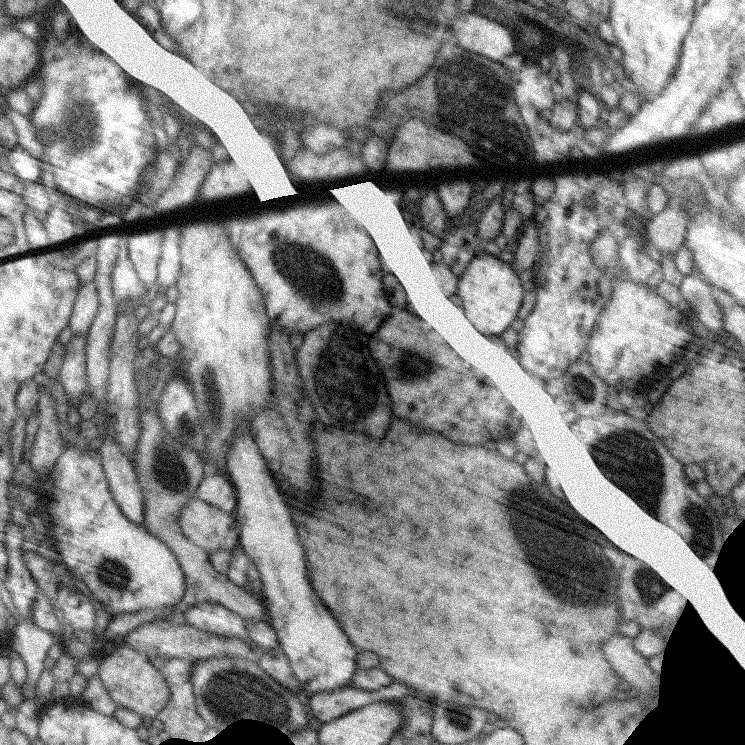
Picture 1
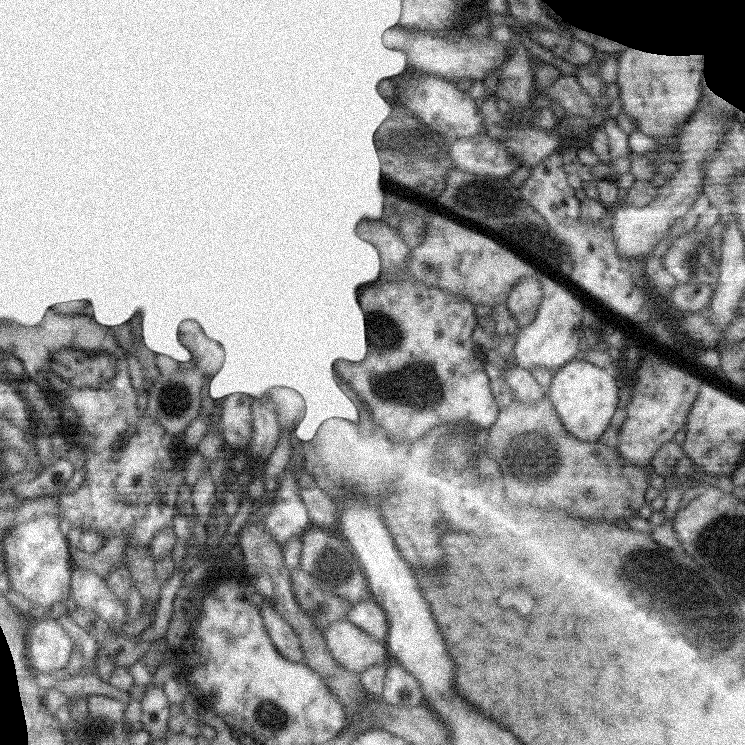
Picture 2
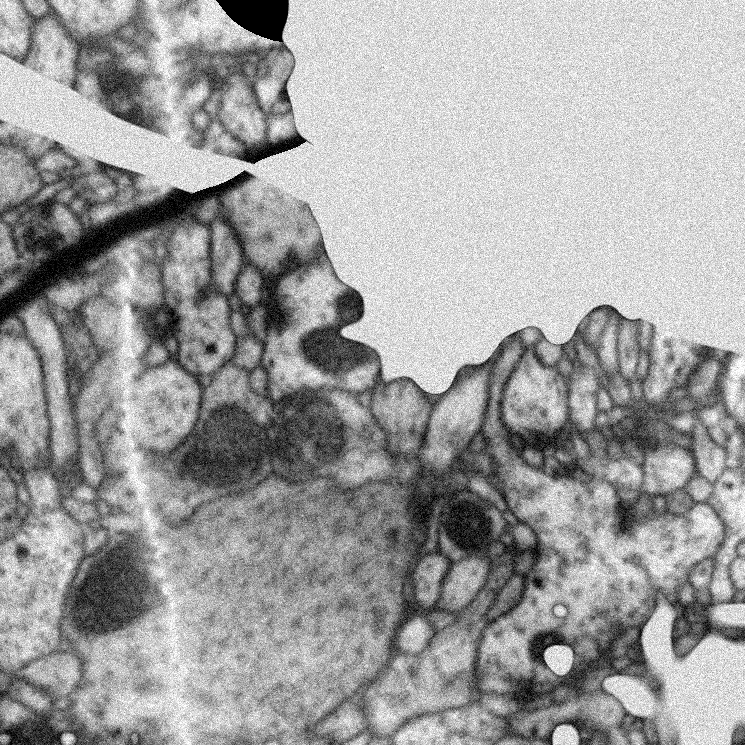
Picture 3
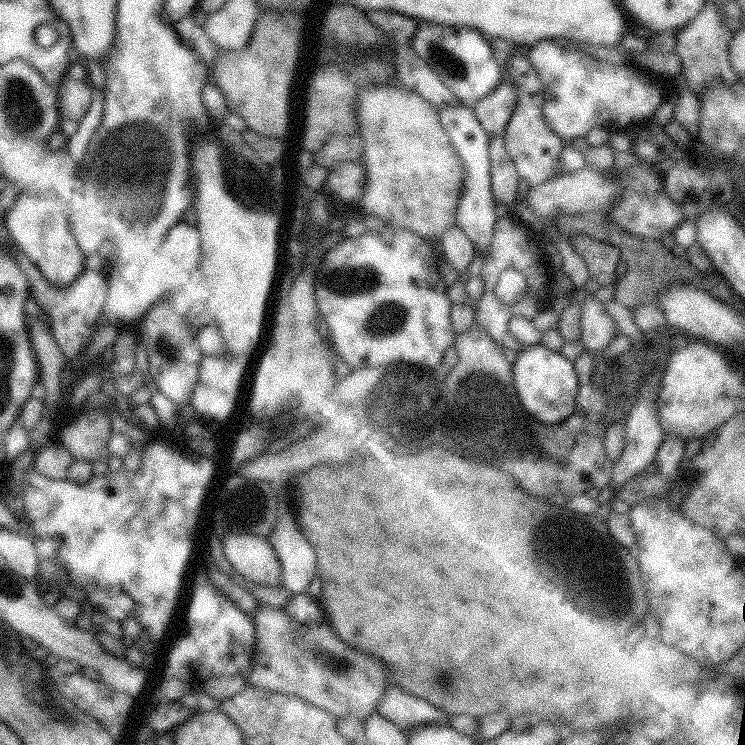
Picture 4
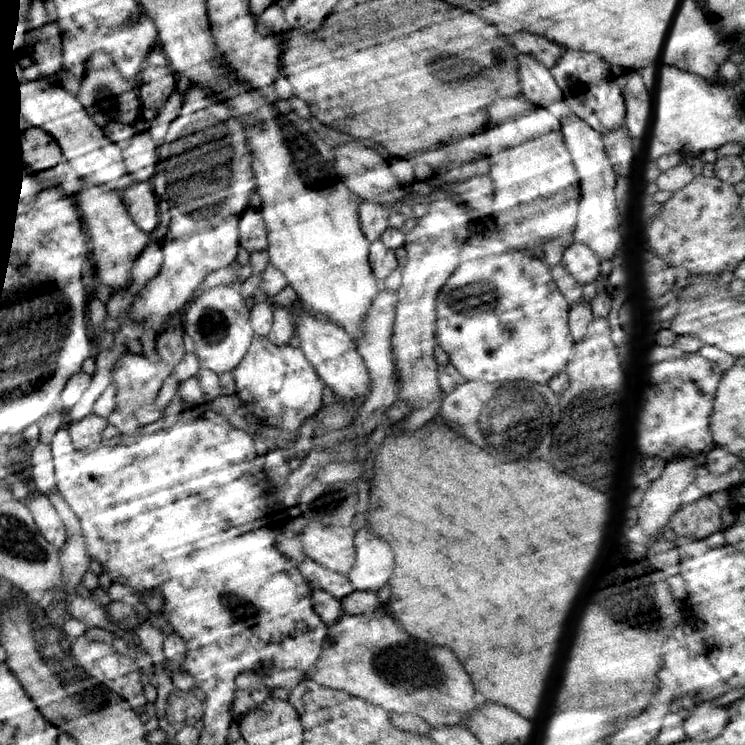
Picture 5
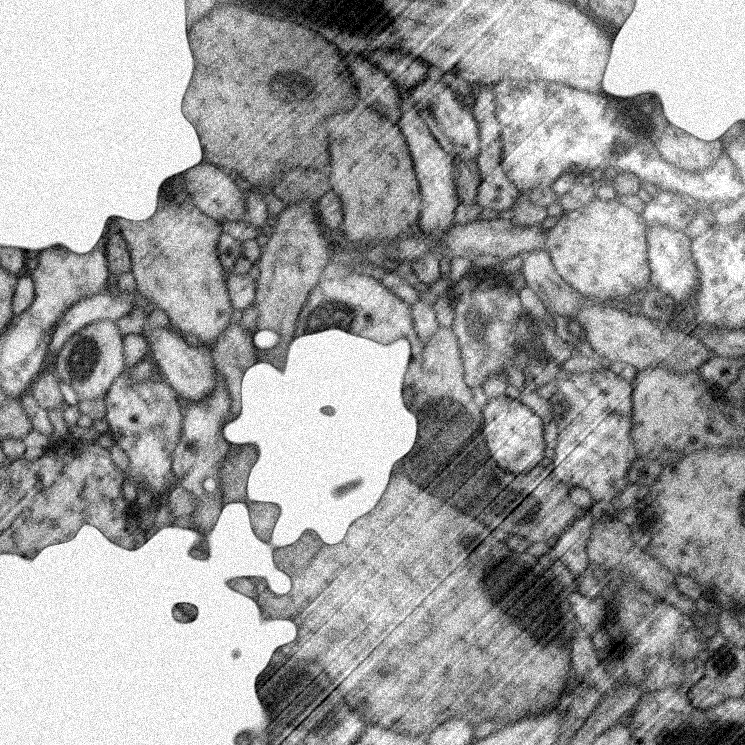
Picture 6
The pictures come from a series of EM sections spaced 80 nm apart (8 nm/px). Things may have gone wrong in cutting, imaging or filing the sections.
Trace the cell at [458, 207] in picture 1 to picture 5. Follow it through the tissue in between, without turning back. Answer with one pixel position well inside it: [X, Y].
[598, 227]

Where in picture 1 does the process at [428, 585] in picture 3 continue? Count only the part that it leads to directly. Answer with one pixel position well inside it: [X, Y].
[217, 490]

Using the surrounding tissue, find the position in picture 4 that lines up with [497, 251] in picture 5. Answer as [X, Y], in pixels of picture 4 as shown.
[374, 234]

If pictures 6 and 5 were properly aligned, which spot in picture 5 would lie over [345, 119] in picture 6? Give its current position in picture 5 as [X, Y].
[497, 100]

